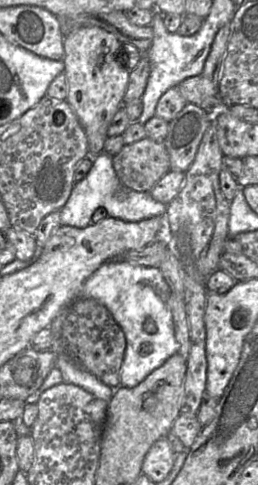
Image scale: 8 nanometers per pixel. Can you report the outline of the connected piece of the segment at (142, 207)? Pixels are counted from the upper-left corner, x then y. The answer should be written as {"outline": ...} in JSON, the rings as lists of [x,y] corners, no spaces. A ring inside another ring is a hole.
{"outline":[[[102,152],[93,159],[93,166],[86,177],[75,182],[69,199],[60,210],[62,225],[85,228],[92,223],[92,215],[98,208],[105,208],[108,217],[126,222],[139,222],[152,217],[163,217],[167,205],[154,200],[149,192],[137,192],[127,188],[118,178],[113,168],[112,157]]]}

